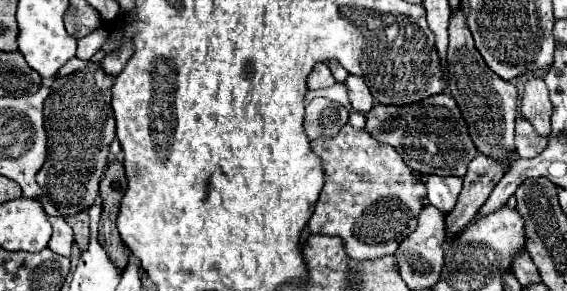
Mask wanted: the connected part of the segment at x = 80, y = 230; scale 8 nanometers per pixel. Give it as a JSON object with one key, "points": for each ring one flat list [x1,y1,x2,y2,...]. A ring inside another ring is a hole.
{"points":[[81,211,75,217,65,217,65,221,71,225,71,229,75,233,75,243,79,245,79,249,87,251,87,247,89,247,89,215,85,211]]}

